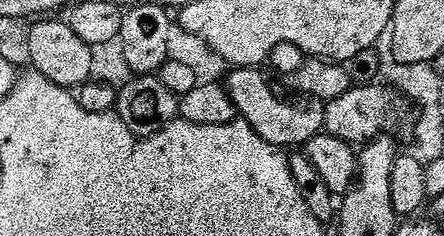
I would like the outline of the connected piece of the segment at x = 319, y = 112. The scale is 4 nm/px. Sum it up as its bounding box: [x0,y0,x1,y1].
[226,67,325,150]

